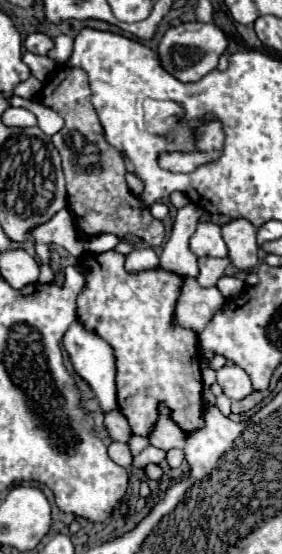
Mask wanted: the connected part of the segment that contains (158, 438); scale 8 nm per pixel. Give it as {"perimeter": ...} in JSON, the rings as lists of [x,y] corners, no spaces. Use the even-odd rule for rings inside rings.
{"perimeter":[[[160,409],[160,421],[156,421],[156,429],[152,431],[150,443],[154,447],[160,447],[164,451],[172,449],[172,447],[184,447],[184,433],[180,433],[180,429],[176,429],[176,425],[172,425],[172,421],[168,421],[168,417],[164,417],[164,409]]]}

